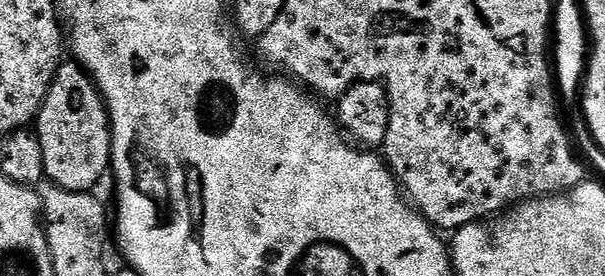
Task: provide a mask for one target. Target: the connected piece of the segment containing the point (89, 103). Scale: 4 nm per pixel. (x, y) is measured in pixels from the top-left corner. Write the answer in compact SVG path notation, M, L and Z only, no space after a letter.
M61 64L52 79L44 105L34 122L34 132L42 143L46 162L45 178L66 191L86 193L109 172L112 164L112 118L95 81L79 64Z

